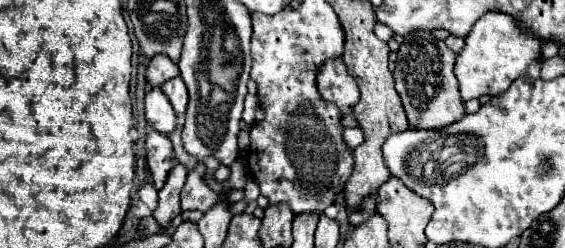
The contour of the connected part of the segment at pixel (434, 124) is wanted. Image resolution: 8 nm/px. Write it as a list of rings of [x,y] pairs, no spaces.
[[[412,31],[404,37],[396,57],[396,91],[406,109],[408,121],[416,129],[440,129],[458,121],[466,109],[458,91],[458,81],[454,75],[456,53],[446,47],[444,41],[436,39],[432,31]]]

